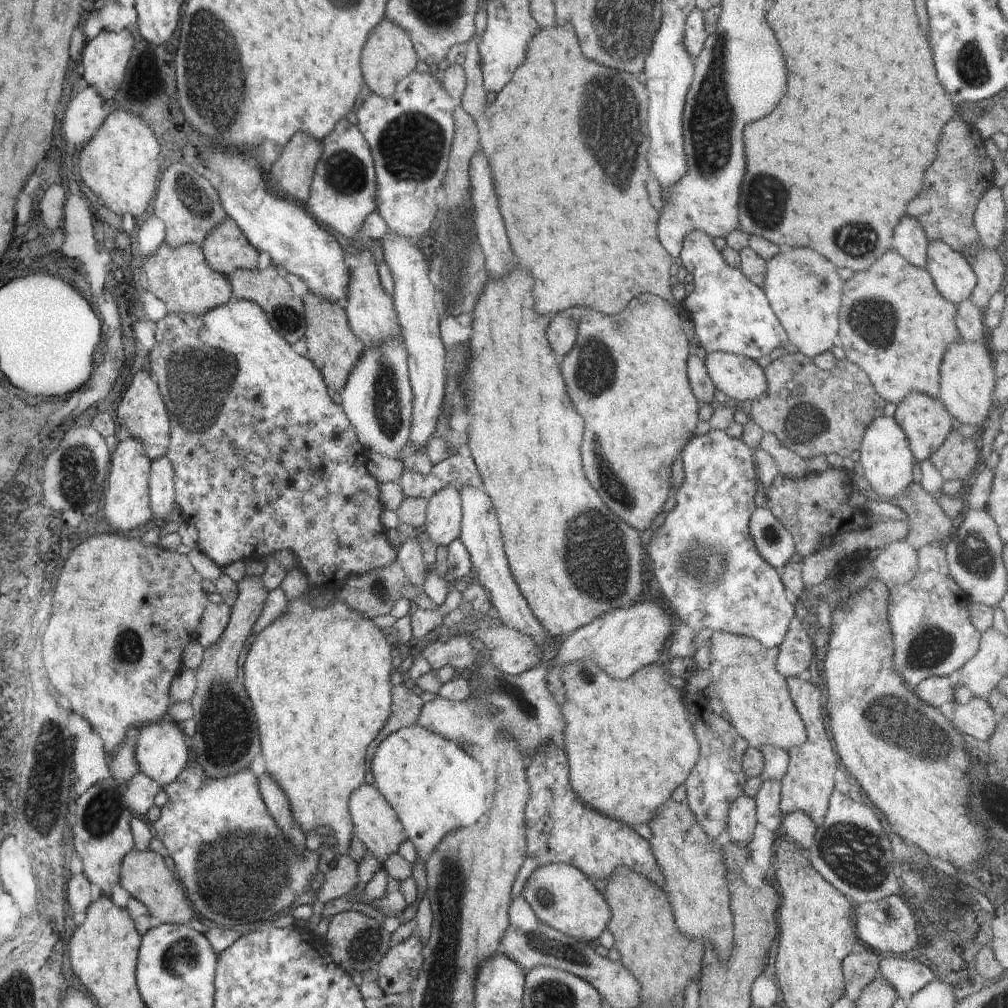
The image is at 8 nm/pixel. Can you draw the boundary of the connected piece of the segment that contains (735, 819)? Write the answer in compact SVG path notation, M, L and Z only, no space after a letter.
M741 795L730 808L726 840L747 846L754 838L757 824L755 798Z

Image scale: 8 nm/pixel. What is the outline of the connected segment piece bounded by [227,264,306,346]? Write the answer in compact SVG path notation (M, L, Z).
M274 264L266 270L236 270L227 278L232 288L233 297L258 304L264 310L266 320L282 340L286 340L292 346L304 337L306 322L303 302L285 280L285 274Z

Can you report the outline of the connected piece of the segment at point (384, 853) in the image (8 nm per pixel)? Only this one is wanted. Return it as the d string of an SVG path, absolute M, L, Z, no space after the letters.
M362 784L350 794L348 808L354 826L353 834L364 844L364 848L378 860L380 866L393 856L398 856L400 844L406 841L406 834L396 812L382 797L374 785Z

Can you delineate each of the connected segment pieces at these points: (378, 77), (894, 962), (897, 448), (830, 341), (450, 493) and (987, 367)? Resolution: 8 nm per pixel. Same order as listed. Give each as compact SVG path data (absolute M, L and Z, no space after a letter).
M386 18L370 32L360 58L366 86L382 98L392 98L398 82L415 71L419 61L408 34L398 24L386 20Z
M886 958L879 963L879 976L888 980L899 998L905 1002L917 994L924 986L937 979L934 970L925 964L904 958Z
M882 415L876 418L870 426L867 426L859 451L858 465L861 468L862 478L874 490L874 494L880 498L886 498L886 500L900 498L904 494L904 490L912 483L912 468L917 462L908 446L906 434L894 422L894 418Z
M806 247L783 249L766 261L762 290L789 342L798 348L798 353L814 359L822 352L831 351L837 344L842 278L830 260Z
M446 486L428 501L426 524L421 529L422 537L430 539L434 546L449 546L459 539L462 508L459 490Z
M952 342L946 346L944 362L940 366L939 400L956 425L969 424L974 427L986 423L993 405L995 372L989 351L984 344L976 342Z

